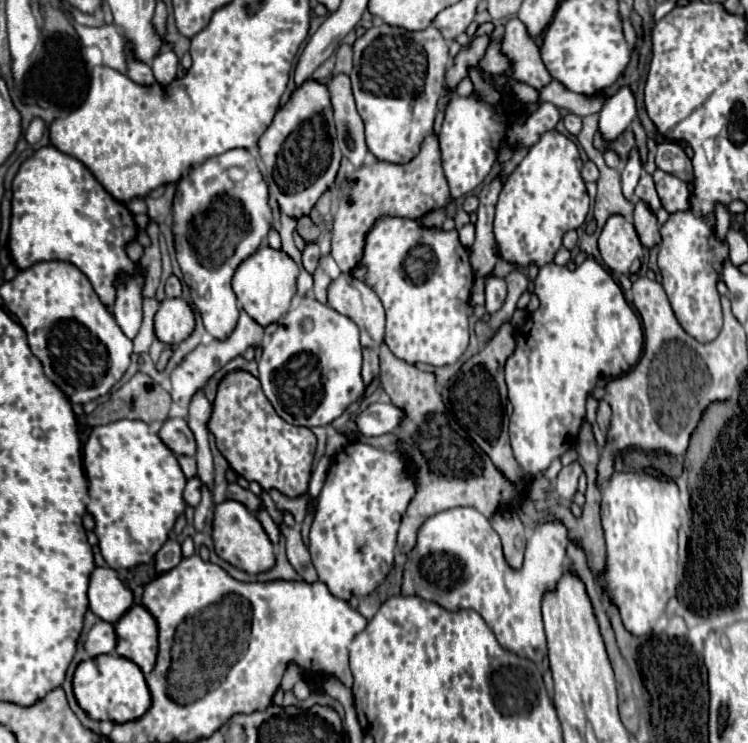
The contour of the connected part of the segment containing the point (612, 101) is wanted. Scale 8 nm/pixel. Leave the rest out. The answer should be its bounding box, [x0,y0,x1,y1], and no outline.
[598,87,636,141]

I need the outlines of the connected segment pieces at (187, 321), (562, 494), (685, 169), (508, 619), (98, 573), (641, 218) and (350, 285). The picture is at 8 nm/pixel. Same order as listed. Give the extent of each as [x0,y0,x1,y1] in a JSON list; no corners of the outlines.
[[156,297,196,345],[554,463,582,503],[656,143,694,183],[402,507,568,663],[88,567,132,623],[634,201,660,247],[328,273,384,349]]

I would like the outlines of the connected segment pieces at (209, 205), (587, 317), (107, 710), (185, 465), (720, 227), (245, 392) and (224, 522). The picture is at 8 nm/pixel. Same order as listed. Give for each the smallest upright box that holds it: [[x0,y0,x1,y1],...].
[[172,149,274,339],[504,259,642,475],[72,653,150,723],[178,455,196,479],[714,205,730,241],[208,369,316,497],[212,499,274,573]]

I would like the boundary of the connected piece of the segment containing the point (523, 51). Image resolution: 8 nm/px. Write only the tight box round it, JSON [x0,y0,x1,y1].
[504,17,552,87]

